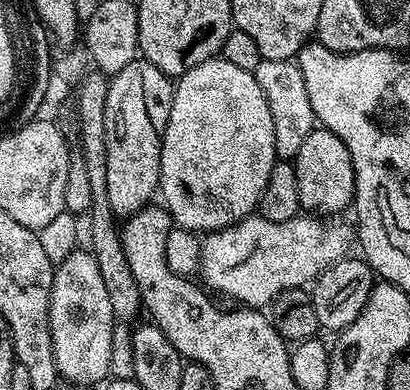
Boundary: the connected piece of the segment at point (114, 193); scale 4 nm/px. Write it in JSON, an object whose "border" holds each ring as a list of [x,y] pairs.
{"border":[[[143,58],[130,62],[130,66],[118,70],[108,80],[105,106],[106,183],[110,210],[117,218],[127,218],[147,208],[157,195],[160,151],[166,122],[172,119],[173,87],[173,81],[165,72]]]}

